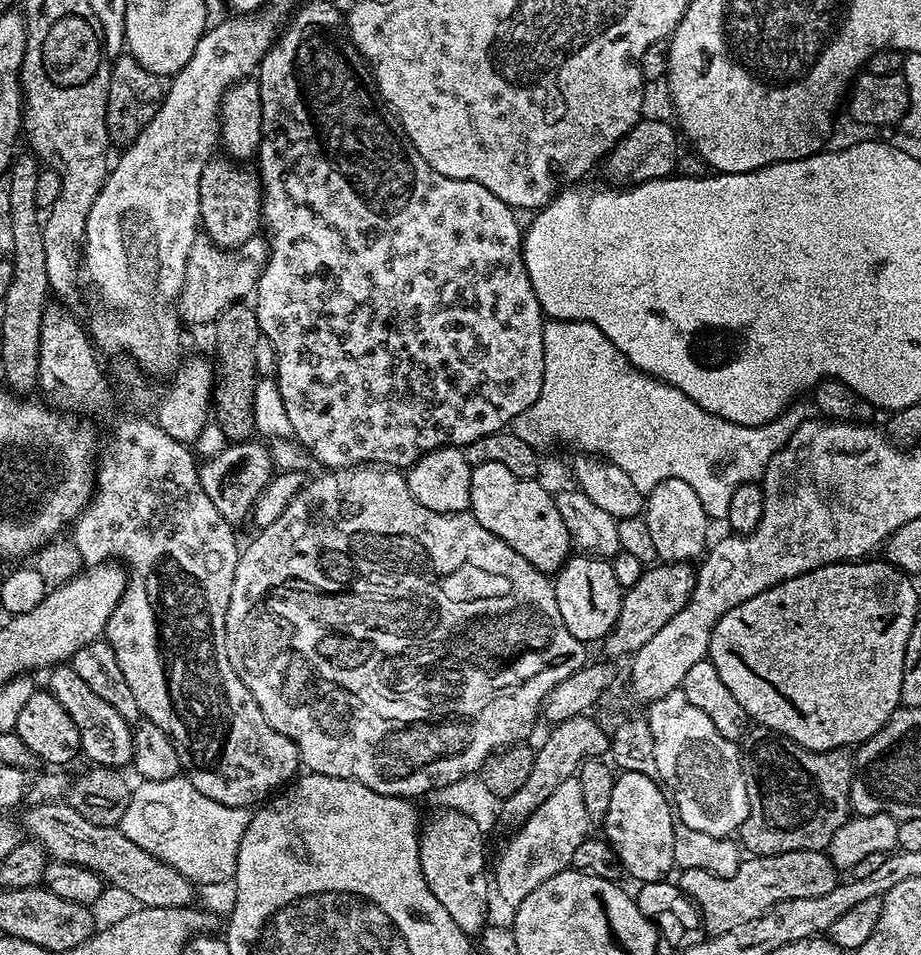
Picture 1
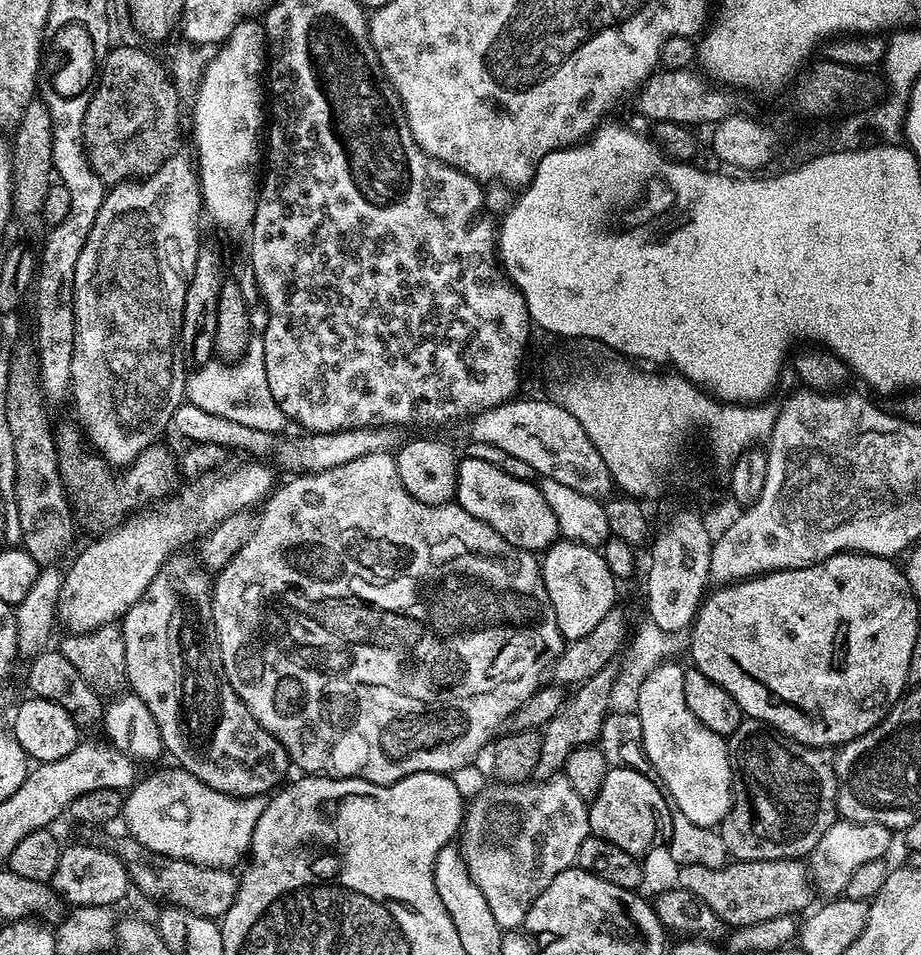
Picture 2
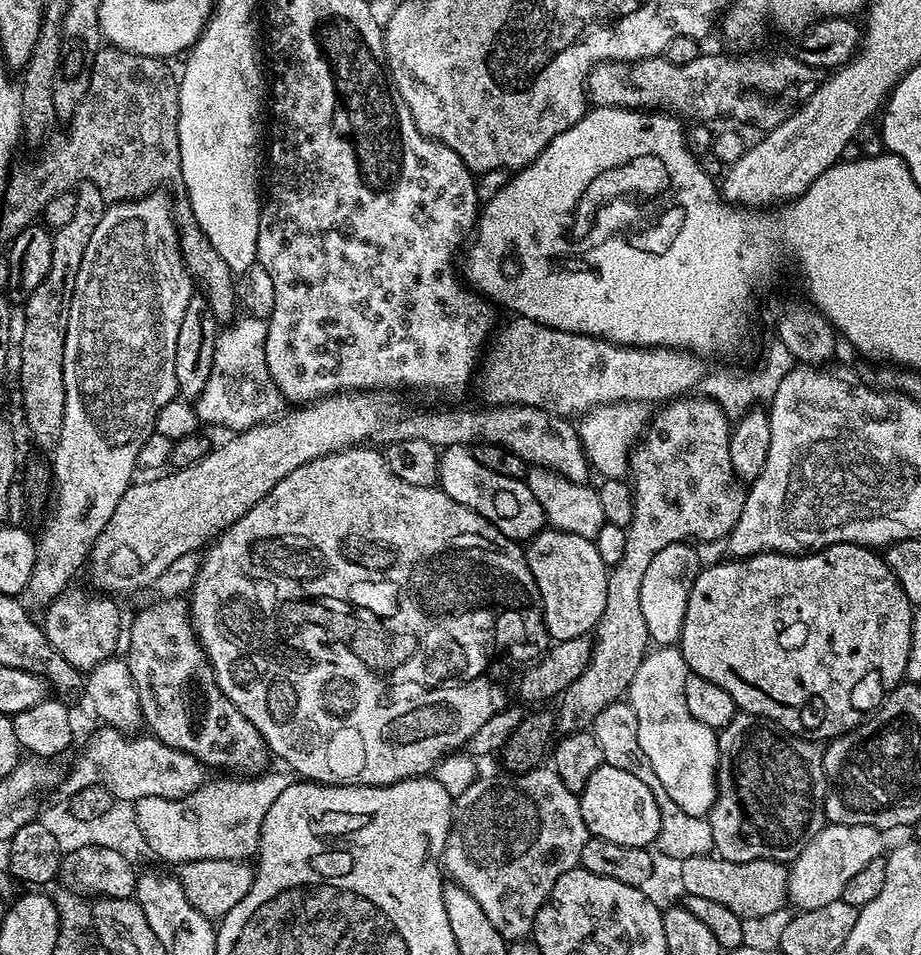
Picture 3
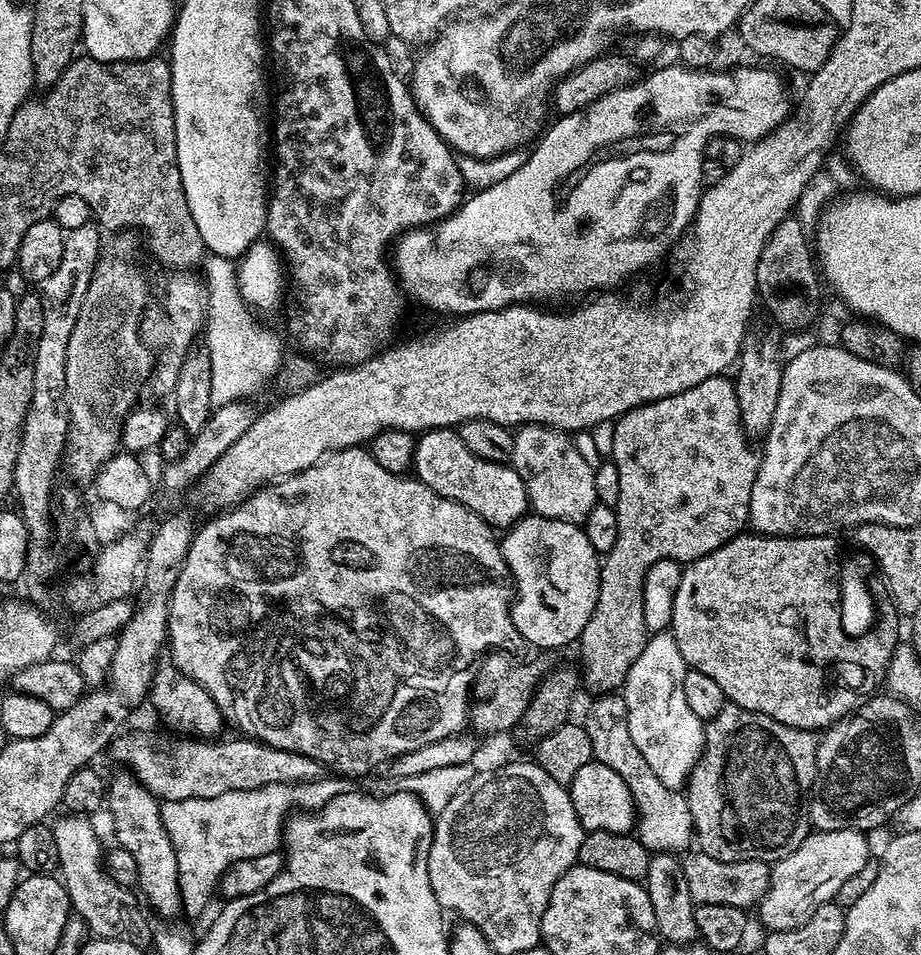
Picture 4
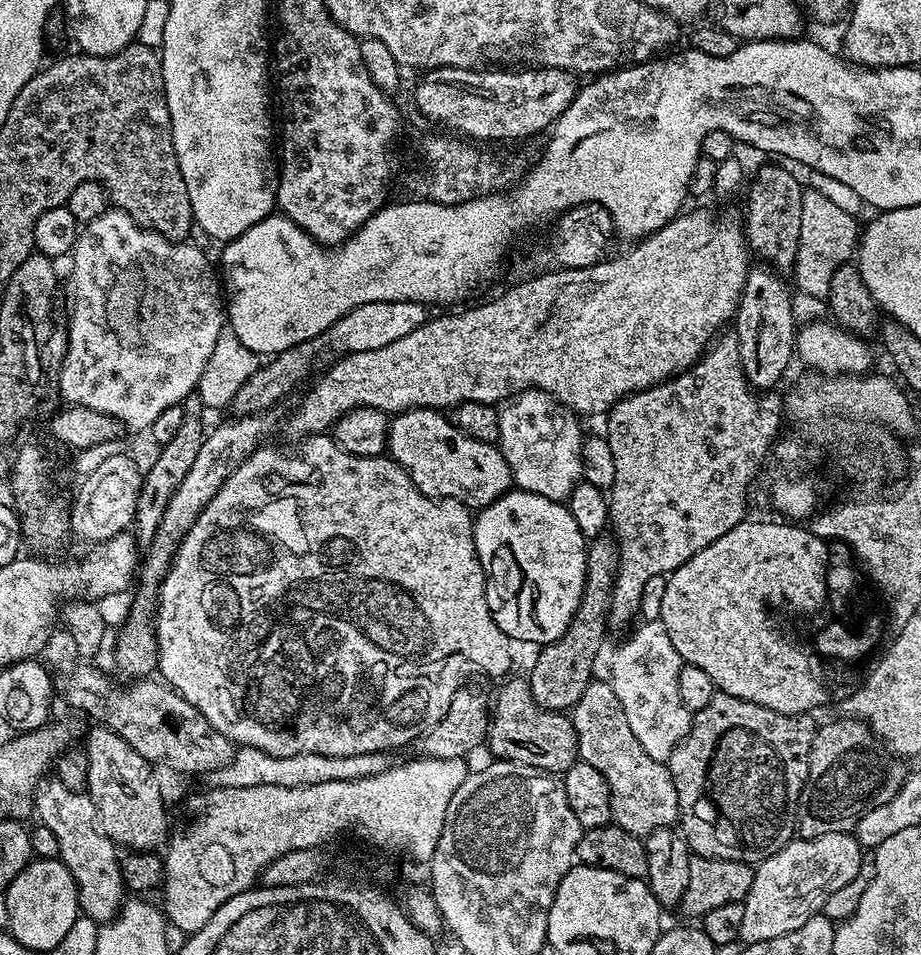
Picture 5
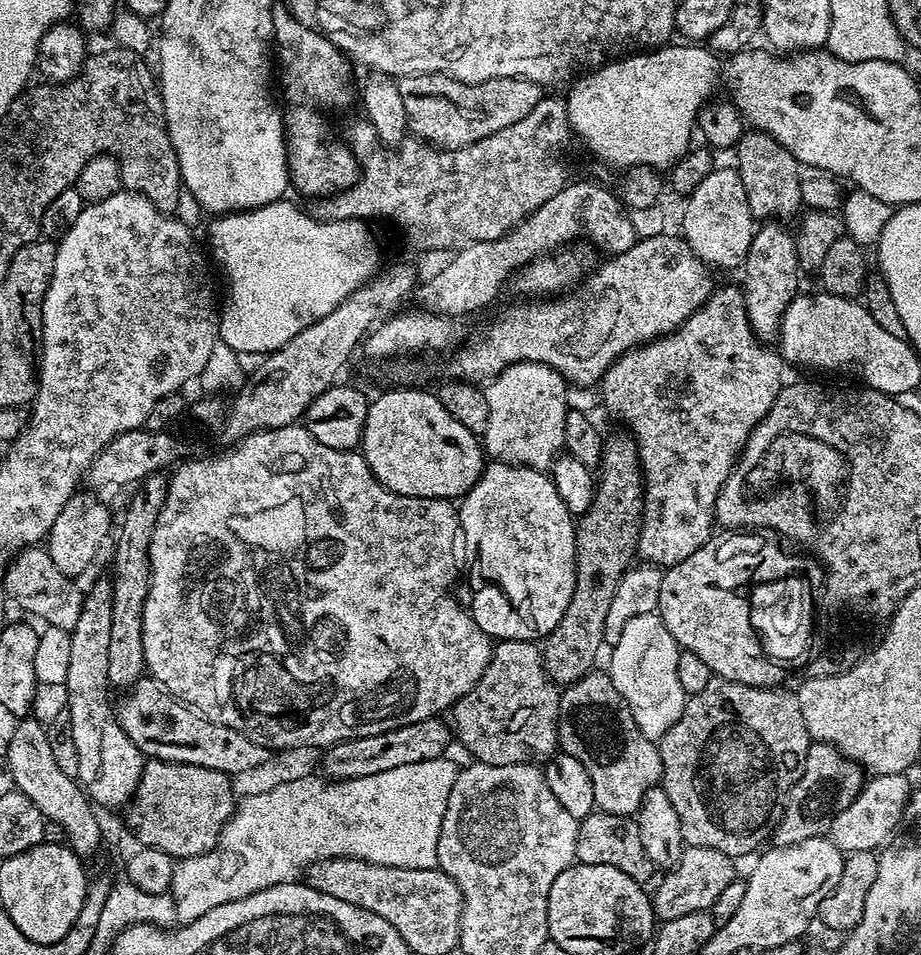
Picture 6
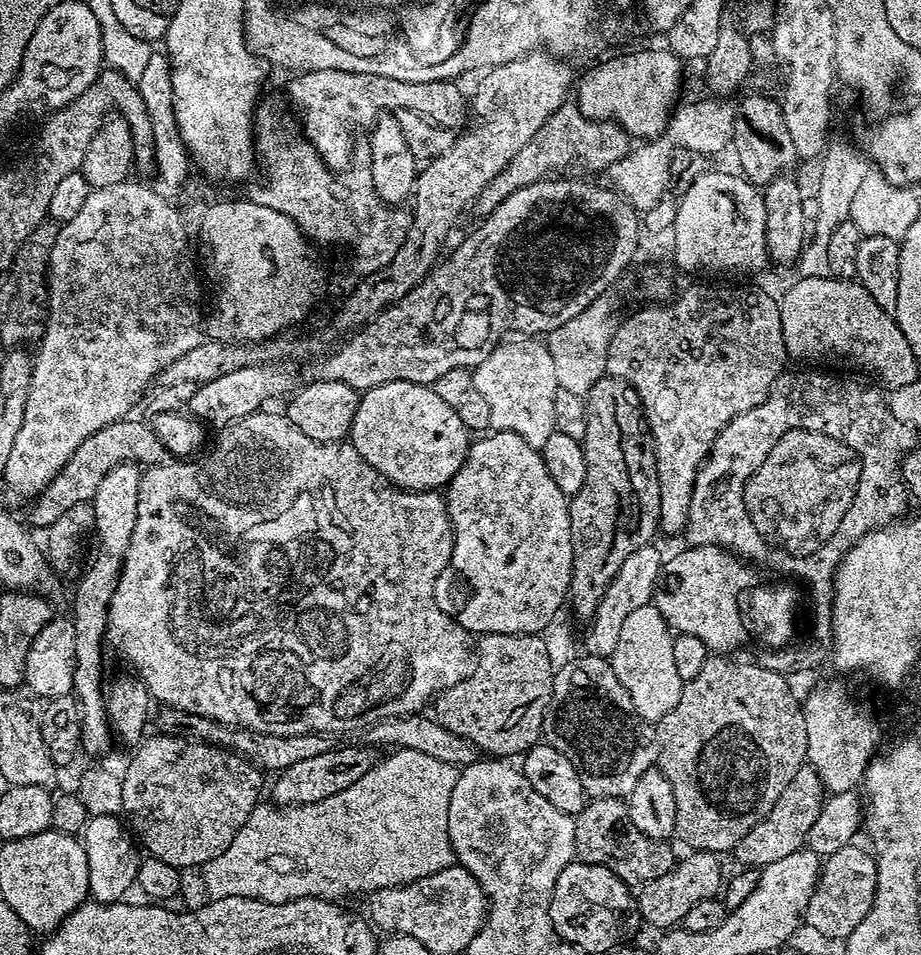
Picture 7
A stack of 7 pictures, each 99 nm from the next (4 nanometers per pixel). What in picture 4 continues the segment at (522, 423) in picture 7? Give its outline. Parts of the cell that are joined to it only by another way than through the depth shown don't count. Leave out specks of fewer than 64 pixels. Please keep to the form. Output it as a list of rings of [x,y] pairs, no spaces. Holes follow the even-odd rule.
[[[525,424],[514,432],[510,467],[522,478],[531,511],[551,520],[583,525],[598,502],[594,490],[594,468],[572,445],[573,437],[563,430],[542,424]]]

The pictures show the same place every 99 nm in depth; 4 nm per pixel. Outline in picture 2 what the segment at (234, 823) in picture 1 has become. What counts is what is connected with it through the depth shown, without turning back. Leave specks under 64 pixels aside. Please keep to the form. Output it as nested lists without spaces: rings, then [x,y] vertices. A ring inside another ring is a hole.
[[[171,766],[162,772],[152,772],[148,777],[137,779],[124,796],[122,820],[128,823],[127,835],[148,845],[153,852],[166,854],[170,858],[182,858],[198,866],[231,869],[247,857],[252,846],[254,826],[262,818],[266,800],[264,796],[227,796],[206,786],[194,774],[179,766]]]

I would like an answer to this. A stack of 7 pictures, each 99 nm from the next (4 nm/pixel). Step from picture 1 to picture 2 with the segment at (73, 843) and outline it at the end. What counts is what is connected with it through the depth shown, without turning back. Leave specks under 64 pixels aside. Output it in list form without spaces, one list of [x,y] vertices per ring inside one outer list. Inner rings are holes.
[[[124,838],[120,845],[115,846],[114,852],[128,871],[131,887],[152,900],[161,900],[161,905],[181,908],[199,916],[222,918],[236,897],[238,876],[235,871],[198,866],[182,858],[170,858],[166,854],[153,852],[147,844],[131,838]]]

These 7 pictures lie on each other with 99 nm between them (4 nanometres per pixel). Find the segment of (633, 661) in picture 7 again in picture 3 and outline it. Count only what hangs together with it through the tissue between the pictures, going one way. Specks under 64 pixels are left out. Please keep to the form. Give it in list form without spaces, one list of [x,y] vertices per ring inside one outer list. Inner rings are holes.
[[[656,646],[644,657],[638,666],[638,674],[634,674],[634,682],[628,687],[626,699],[631,704],[634,714],[638,714],[638,746],[642,746],[642,754],[650,758],[650,766],[654,766],[654,774],[666,794],[686,810],[691,816],[707,817],[716,801],[716,768],[718,762],[717,729],[702,726],[690,709],[686,707],[686,678],[690,675],[688,663],[682,658],[679,647]]]

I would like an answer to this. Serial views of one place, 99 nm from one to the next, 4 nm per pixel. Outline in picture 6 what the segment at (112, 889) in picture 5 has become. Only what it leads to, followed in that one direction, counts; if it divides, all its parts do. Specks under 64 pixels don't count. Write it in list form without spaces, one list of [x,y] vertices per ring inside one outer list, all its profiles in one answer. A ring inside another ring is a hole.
[[[33,718],[19,721],[16,733],[8,744],[8,772],[12,775],[15,791],[26,794],[42,810],[45,821],[52,821],[62,826],[67,836],[67,845],[81,858],[89,858],[100,848],[102,841],[98,823],[95,821],[95,807],[83,788],[73,777],[62,774],[58,762],[54,762],[54,754],[50,750],[50,742],[45,725]]]

